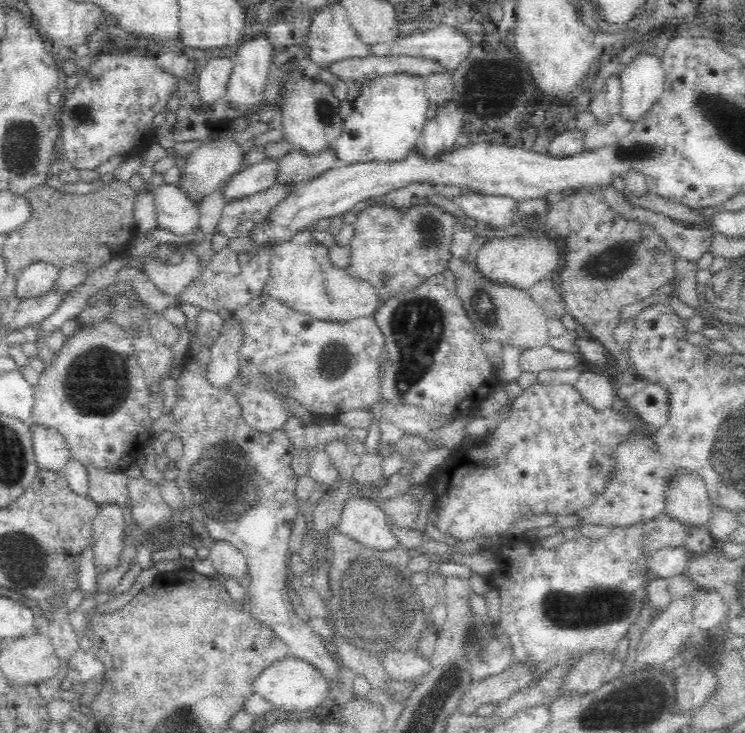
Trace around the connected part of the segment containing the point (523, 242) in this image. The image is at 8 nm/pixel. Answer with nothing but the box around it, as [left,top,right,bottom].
[475,231,559,291]

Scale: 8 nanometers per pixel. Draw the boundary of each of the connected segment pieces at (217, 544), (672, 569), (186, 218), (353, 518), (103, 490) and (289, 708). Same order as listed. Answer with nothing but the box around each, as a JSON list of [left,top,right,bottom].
[[209,540,247,579],[649,545,692,578],[155,184,200,236],[336,496,397,550],[87,467,133,510],[252,658,330,714]]

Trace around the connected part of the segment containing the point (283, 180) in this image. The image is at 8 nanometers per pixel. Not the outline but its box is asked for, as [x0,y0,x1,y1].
[274,150,334,186]

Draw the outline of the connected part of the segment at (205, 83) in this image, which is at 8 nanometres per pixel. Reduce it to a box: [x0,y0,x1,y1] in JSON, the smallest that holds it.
[198,58,233,106]

